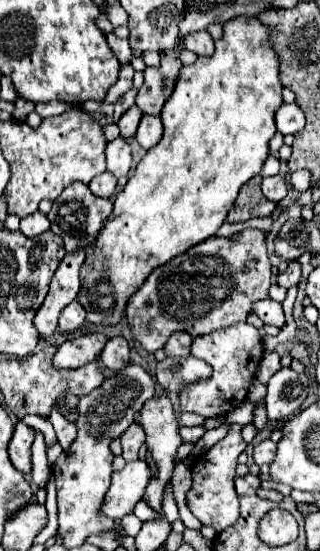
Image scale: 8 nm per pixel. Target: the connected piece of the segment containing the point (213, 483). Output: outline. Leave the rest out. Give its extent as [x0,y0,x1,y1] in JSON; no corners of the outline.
[187,425,247,531]

